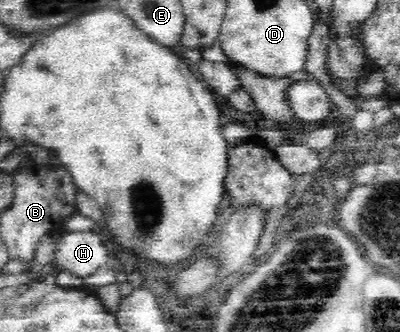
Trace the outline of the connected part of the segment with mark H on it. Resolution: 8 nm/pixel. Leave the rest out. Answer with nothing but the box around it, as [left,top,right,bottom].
[54,229,109,278]

